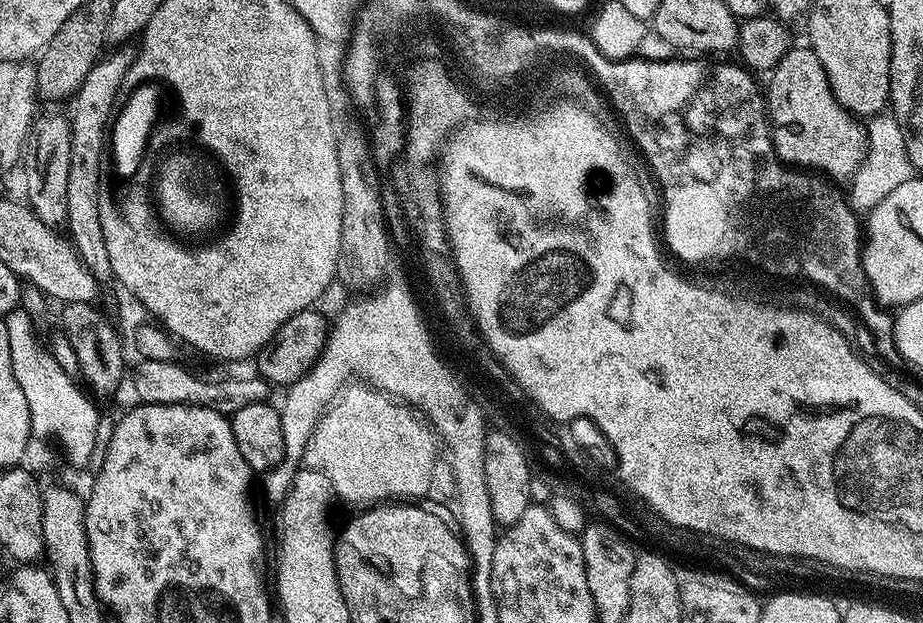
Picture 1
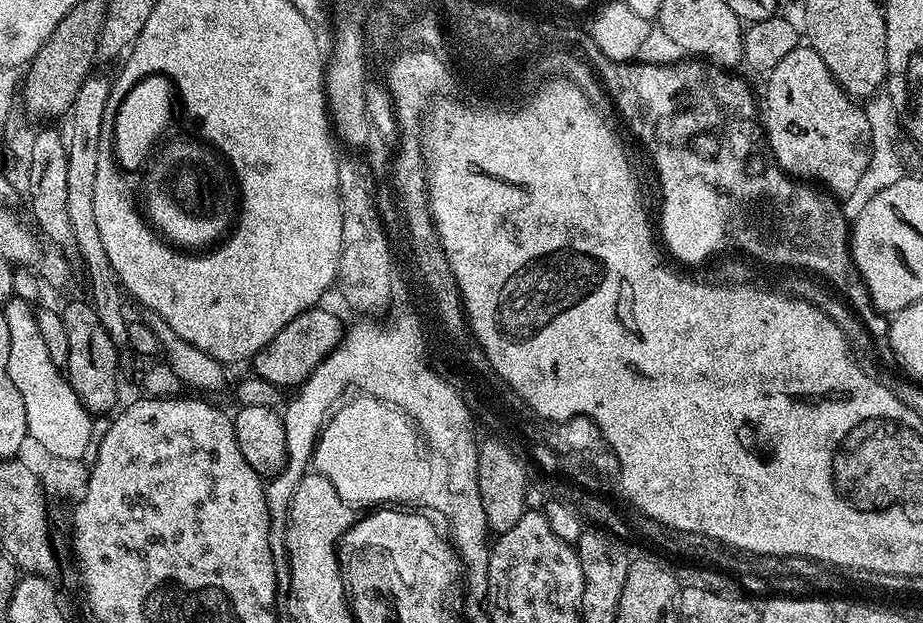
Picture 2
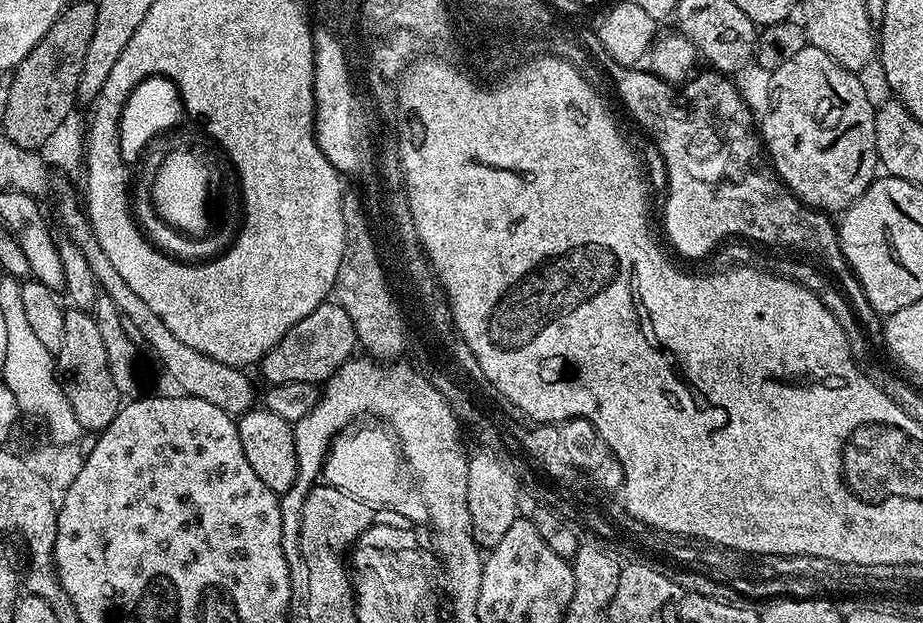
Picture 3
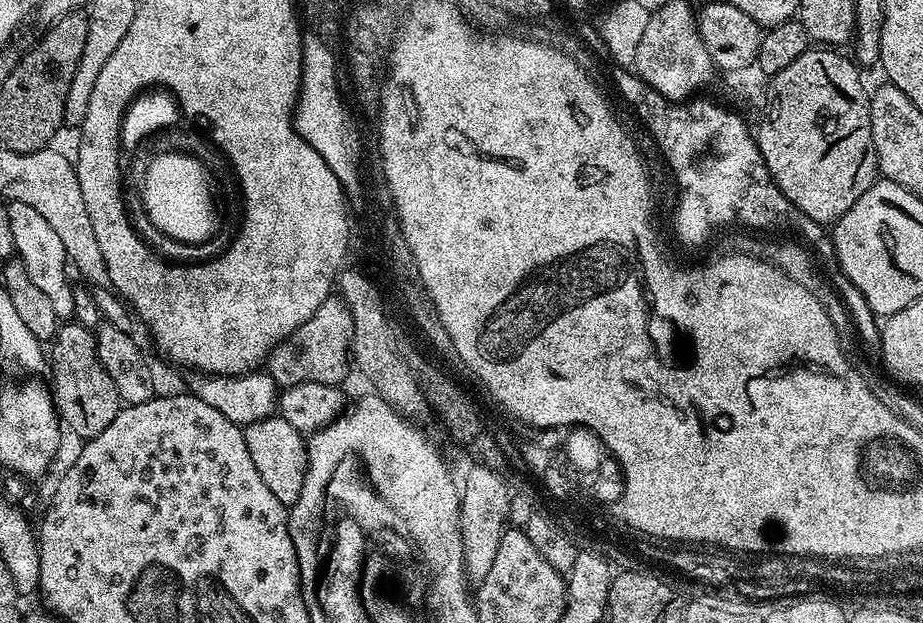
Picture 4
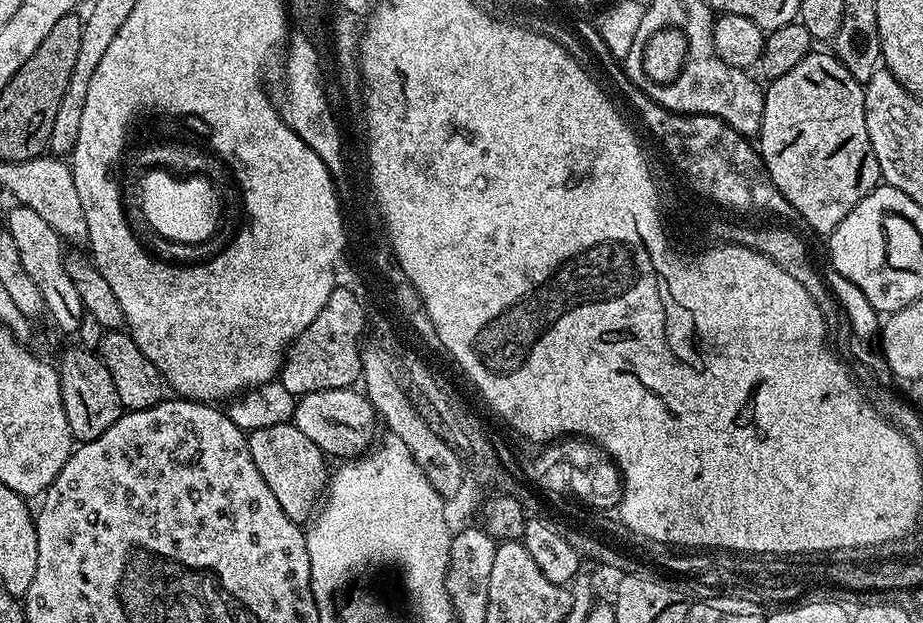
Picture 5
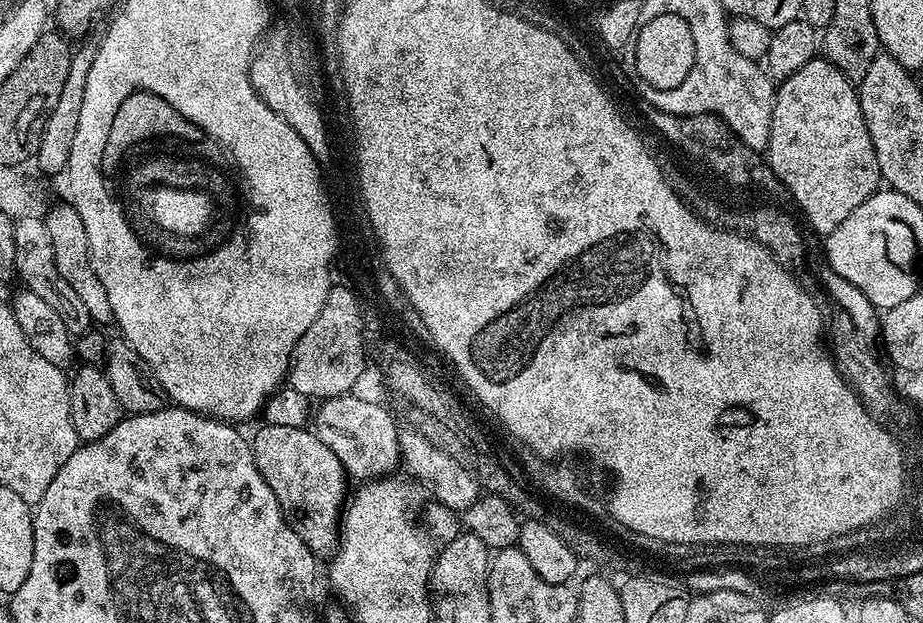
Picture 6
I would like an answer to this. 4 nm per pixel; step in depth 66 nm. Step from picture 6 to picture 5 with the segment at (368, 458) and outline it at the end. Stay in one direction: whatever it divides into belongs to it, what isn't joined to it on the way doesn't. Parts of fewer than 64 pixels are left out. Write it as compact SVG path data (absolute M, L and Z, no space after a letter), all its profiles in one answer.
M355 387L335 388L314 390L299 397L292 410L291 423L295 424L298 430L302 430L302 434L306 434L306 438L310 438L310 442L314 442L321 452L330 456L344 456L340 458L352 458L371 438L372 431L375 430L376 424L378 425L378 417L376 409L363 391Z

